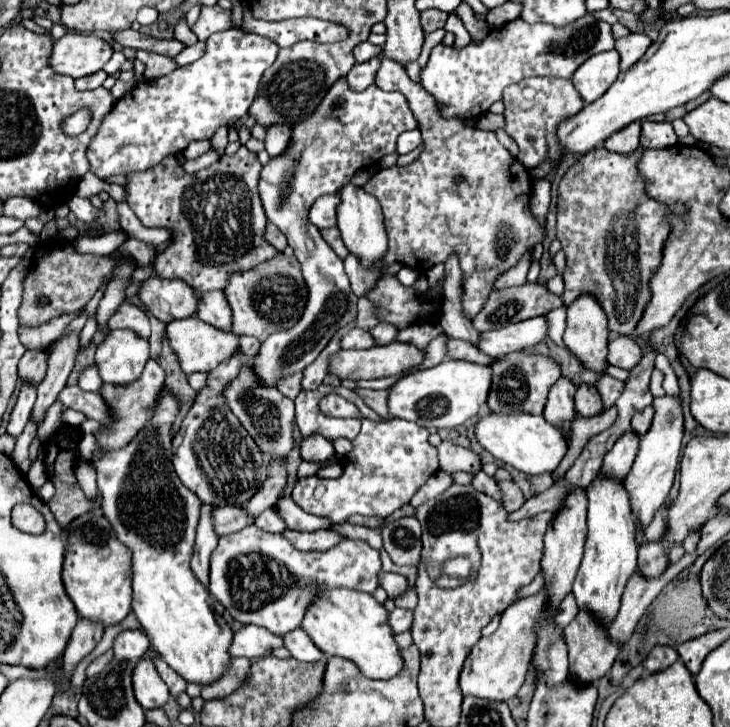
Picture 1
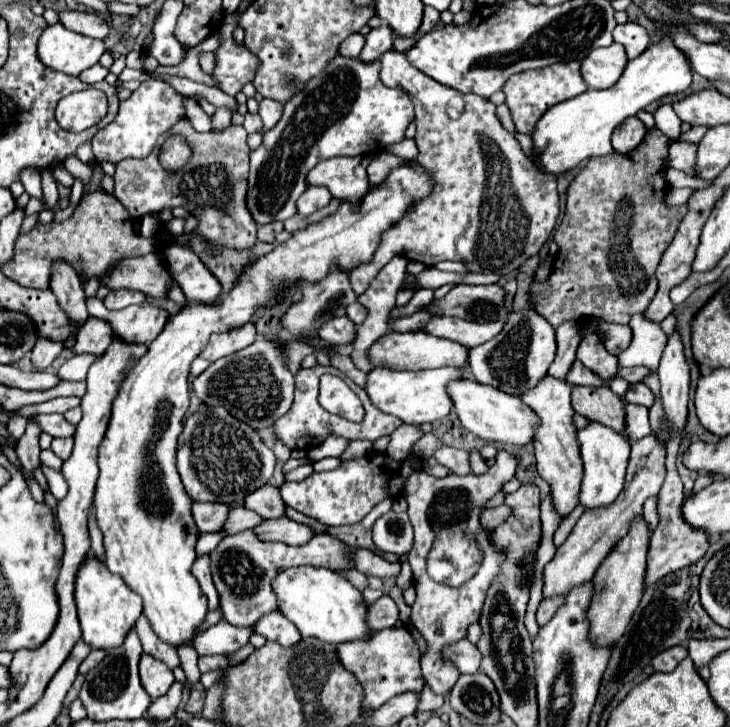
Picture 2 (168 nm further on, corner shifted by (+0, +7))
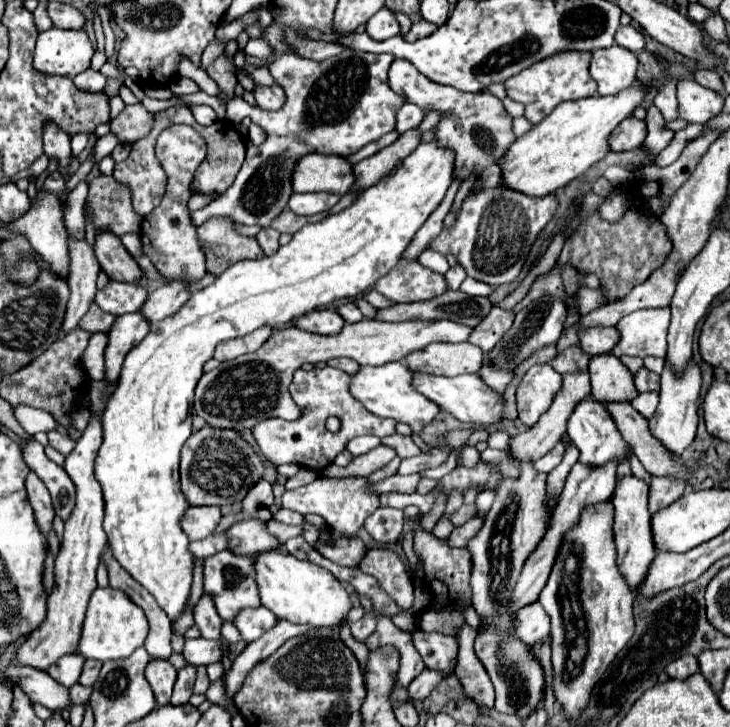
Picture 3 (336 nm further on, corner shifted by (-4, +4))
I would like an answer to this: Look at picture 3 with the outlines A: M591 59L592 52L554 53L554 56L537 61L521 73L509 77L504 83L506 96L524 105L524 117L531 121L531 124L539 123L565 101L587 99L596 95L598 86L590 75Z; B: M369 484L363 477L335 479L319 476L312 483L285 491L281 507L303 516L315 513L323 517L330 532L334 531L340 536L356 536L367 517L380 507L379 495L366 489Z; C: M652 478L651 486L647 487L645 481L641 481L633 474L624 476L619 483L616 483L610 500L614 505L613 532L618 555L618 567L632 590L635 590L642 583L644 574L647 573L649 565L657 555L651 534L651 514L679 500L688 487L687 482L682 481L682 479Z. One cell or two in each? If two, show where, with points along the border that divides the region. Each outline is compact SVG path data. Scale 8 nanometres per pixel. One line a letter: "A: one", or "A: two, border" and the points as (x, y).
A: one
B: one
C: two, border (649, 487), (647, 490), (647, 509), (650, 514)

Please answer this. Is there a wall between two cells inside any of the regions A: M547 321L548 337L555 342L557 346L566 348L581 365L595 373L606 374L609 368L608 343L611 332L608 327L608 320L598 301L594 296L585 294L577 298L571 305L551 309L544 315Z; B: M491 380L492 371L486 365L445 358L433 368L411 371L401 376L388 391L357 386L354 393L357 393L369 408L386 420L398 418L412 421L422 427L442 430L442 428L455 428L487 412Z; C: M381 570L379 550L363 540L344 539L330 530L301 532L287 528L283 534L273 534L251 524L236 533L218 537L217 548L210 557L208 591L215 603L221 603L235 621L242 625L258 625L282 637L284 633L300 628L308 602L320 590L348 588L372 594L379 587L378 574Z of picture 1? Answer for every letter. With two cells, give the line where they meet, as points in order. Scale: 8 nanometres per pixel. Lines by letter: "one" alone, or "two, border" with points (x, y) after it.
A: two, border (566, 308), (566, 323), (562, 334), (564, 346)
B: two, border (387, 391), (387, 412), (393, 418)
C: two, border (282, 534), (296, 548), (305, 551), (326, 550), (343, 539)

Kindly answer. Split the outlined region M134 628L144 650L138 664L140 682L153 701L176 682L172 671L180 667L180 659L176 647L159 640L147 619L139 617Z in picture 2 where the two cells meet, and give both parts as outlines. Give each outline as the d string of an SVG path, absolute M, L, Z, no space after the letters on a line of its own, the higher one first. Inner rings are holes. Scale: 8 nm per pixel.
M139 617L134 626L136 634L140 638L144 653L150 654L156 660L160 660L172 671L180 667L179 656L176 647L169 646L155 635L151 625L144 617Z
M144 653L138 664L140 682L149 694L151 701L167 694L169 688L176 682L174 674L167 665L160 660Z

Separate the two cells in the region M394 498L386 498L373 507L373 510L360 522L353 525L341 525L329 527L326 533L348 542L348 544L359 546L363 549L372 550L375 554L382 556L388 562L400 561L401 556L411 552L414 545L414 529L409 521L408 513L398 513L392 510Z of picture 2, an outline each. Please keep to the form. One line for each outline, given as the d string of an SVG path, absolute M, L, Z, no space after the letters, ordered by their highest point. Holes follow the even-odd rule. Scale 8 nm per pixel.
M386 498L373 507L373 510L360 522L353 525L341 525L338 527L329 527L326 533L333 534L334 537L348 542L348 544L359 546L363 549L372 550L375 554L382 556L388 562L400 561L398 554L384 553L383 550L376 549L372 538L372 528L377 518L387 514L392 510L394 498Z
M395 511L383 514L373 524L372 538L376 549L384 553L406 556L414 545L414 529L409 521L408 513Z

